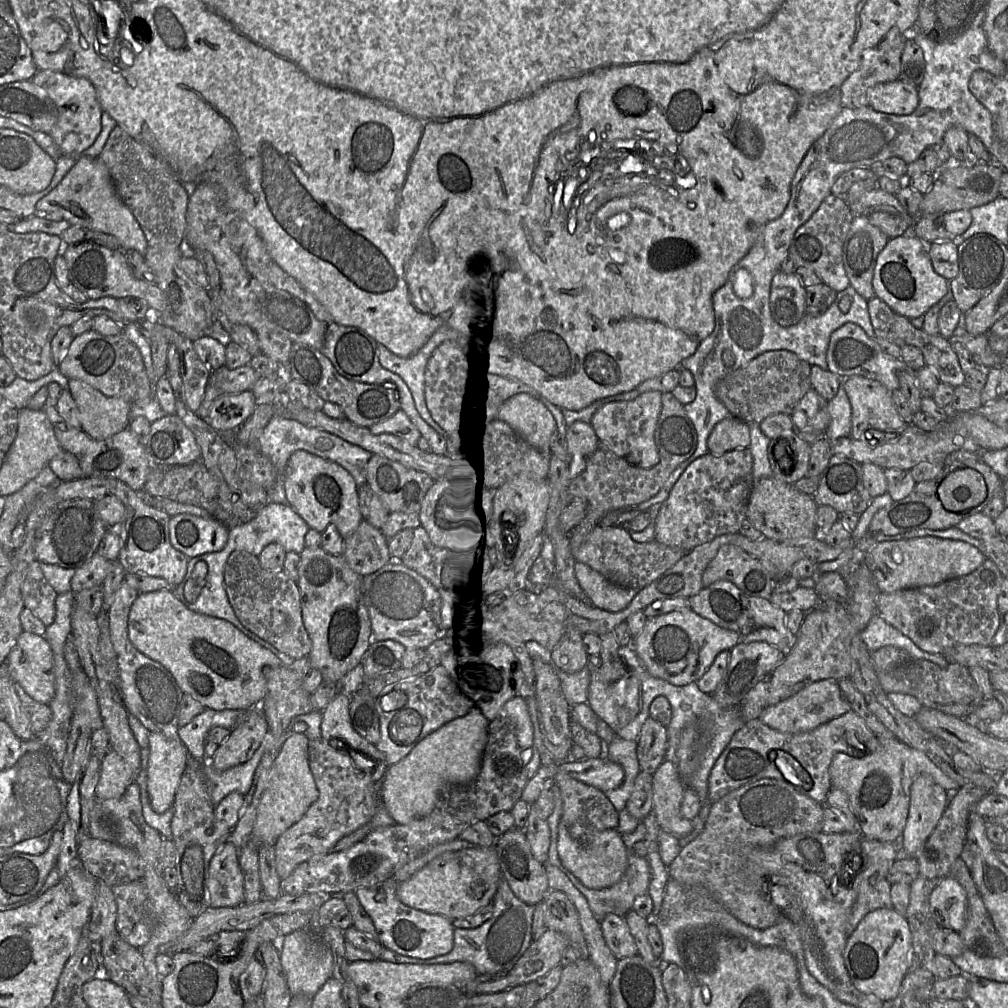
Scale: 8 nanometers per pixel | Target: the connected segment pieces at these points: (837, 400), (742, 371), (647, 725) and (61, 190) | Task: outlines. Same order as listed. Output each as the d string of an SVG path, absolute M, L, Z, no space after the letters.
M842 378L838 392L828 403L830 423L824 432L824 437L829 441L840 437L848 437L851 433L852 407L843 386Z
M788 350L764 352L747 365L719 380L714 393L732 416L745 422L760 422L766 417L785 413L791 415L803 396L812 389L810 383L811 365Z
M649 717L643 724L636 742L641 770L654 775L659 765L665 760L667 728Z
M79 156L61 182L36 204L37 212L59 212L71 226L103 232L115 237L124 249L145 255L147 241L130 209L117 195L109 170L100 158Z

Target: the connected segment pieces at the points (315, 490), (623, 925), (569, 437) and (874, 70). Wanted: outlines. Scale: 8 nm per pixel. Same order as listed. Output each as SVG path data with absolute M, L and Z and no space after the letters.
M304 450L294 452L284 470L284 489L289 505L306 521L311 529L322 533L329 524L334 524L343 538L351 535L362 522L359 508L358 487L352 475L335 462Z
M607 914L601 920L603 937L619 960L638 955L638 949L625 918L617 914Z
M575 421L569 426L565 440L570 457L569 480L573 480L585 469L589 458L599 447L599 440L591 423L584 421Z
M891 29L883 39L874 47L862 52L860 67L853 72L841 85L841 104L849 109L867 108L868 90L877 84L899 80L901 72L901 56L905 46L907 35L899 32L898 29Z

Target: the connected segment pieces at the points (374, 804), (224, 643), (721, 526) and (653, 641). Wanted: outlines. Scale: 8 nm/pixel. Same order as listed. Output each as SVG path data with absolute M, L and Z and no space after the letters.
M318 738L308 740L308 763L318 790L318 798L302 818L284 831L275 842L275 862L280 880L288 877L299 864L330 852L341 838L368 824L378 811L377 784L372 780L372 773L376 770L374 760L356 751L336 749L328 741Z
M168 590L138 595L129 612L128 636L137 650L159 662L171 673L183 693L191 695L205 708L214 710L247 710L258 707L267 690L263 674L264 666L280 667L283 665L270 650L250 639L232 623L188 609L172 591Z
M748 447L731 450L720 456L707 453L697 458L683 471L668 498L660 504L658 515L653 521L654 540L690 552L717 536L739 532L743 521L747 518L746 512L754 483L753 457Z
M683 608L648 618L631 644L646 670L654 677L676 686L697 682L710 668L717 655L740 643L739 635Z

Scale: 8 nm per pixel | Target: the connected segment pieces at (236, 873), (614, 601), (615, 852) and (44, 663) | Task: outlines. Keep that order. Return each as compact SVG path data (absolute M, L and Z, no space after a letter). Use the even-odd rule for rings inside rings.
M228 840L211 858L207 877L209 907L230 908L244 903L244 877L238 852Z
M582 562L575 563L575 573L587 595L588 602L609 612L623 610L639 591L612 583L601 573Z
M563 821L558 825L558 856L562 865L590 889L602 889L618 883L628 867L628 850L618 829L607 829L573 839Z
M23 631L5 663L12 680L35 701L49 704L55 695L53 653L47 640Z

